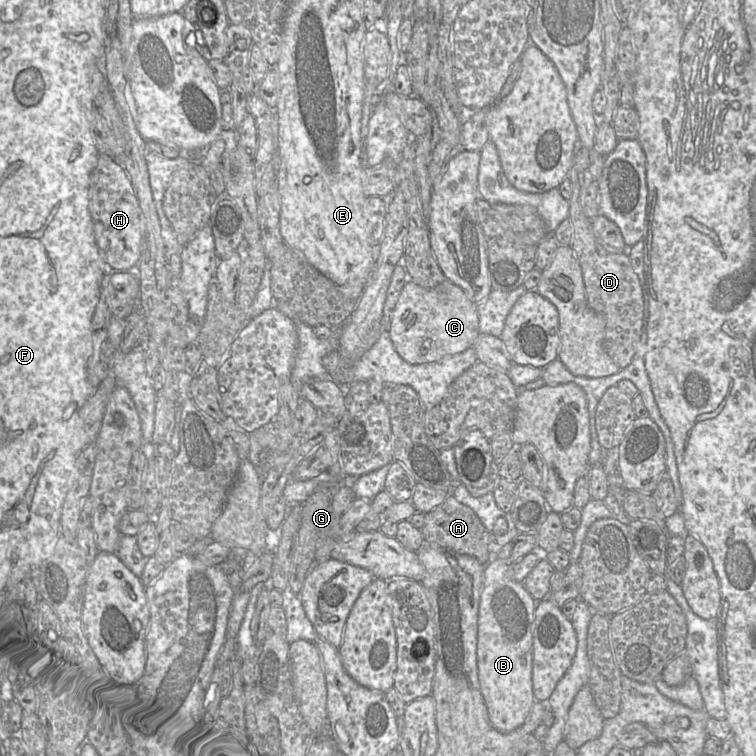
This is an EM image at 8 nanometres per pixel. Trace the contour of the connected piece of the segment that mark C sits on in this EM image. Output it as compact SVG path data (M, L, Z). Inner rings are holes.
M447 279L434 288L407 282L394 308L388 333L396 351L406 362L435 362L473 347L479 335L476 304Z

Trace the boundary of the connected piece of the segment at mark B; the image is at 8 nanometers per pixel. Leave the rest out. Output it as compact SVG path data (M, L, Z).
M496 556L484 566L478 615L478 677L489 719L503 732L520 727L536 702L532 682L536 605L524 586L511 577L510 566Z

